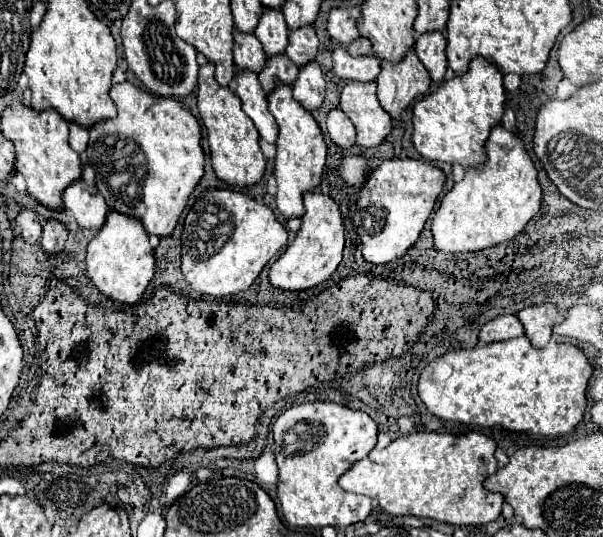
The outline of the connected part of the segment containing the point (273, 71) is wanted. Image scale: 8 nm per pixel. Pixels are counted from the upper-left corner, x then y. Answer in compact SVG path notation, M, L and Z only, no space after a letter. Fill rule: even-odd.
M277 55L277 57L269 57L265 63L265 69L259 73L259 81L263 85L263 91L269 95L269 91L275 89L275 85L281 81L283 85L291 85L293 79L297 77L299 67L289 63L289 57Z

